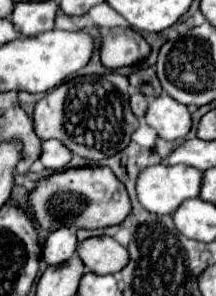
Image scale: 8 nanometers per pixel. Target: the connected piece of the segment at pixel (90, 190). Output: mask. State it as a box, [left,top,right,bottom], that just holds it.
[28,167,130,231]

